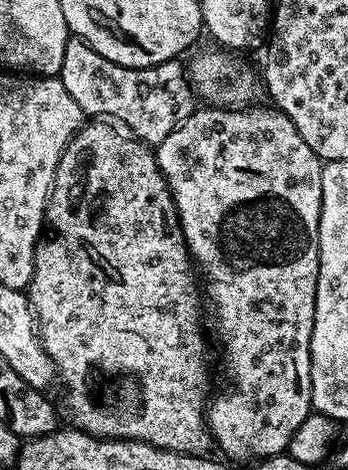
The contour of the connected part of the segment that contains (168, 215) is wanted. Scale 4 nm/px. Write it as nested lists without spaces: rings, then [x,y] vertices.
[[[90,120],[74,135],[74,139],[62,149],[56,168],[54,187],[46,201],[44,233],[38,239],[34,253],[34,271],[28,287],[30,309],[33,310],[42,347],[54,361],[54,369],[60,379],[60,386],[66,389],[66,410],[77,429],[94,434],[98,438],[127,438],[147,442],[156,448],[185,454],[206,454],[212,446],[210,427],[206,421],[210,374],[206,371],[206,338],[198,327],[202,318],[202,306],[198,303],[200,286],[194,283],[195,271],[192,259],[186,249],[182,227],[178,224],[178,209],[166,177],[160,172],[155,151],[145,142],[139,142],[117,125],[106,120]]]

